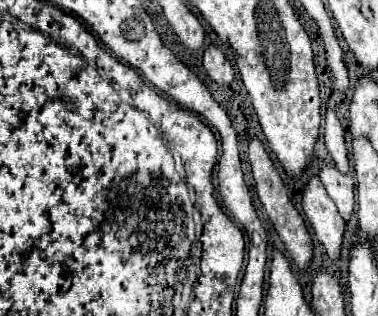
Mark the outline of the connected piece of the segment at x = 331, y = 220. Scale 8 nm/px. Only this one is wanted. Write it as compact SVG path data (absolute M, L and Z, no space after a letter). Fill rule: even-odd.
M318 176L310 178L304 190L302 208L304 208L308 222L314 228L316 238L326 248L328 258L332 260L332 264L338 264L342 242L344 242L344 232L346 232L346 222L342 220L336 206L328 198Z

